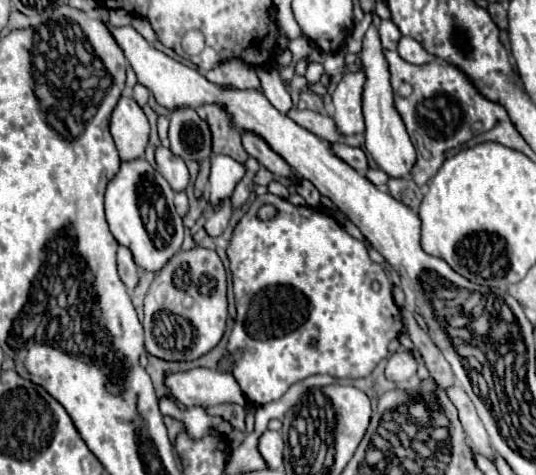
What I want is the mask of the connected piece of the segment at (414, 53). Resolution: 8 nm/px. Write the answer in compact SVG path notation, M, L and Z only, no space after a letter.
M403 36L403 38L399 40L397 52L399 52L399 56L401 56L403 60L407 60L407 62L411 62L411 64L423 64L423 62L429 62L429 60L433 58L431 54L427 54L427 52L423 50L423 46L419 46L419 42L415 42L413 38L407 38L407 36Z

